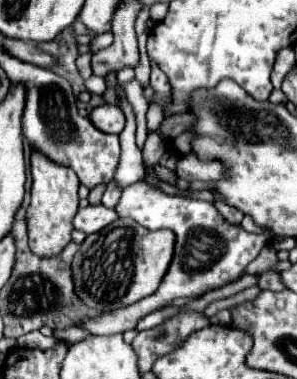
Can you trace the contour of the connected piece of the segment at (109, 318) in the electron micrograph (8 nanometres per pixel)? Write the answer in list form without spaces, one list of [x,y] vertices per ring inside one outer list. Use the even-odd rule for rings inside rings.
[[[138,180],[124,188],[122,198],[116,204],[116,212],[118,216],[134,218],[148,230],[156,228],[174,230],[176,252],[166,278],[152,296],[146,296],[128,308],[106,312],[92,320],[84,320],[84,328],[90,330],[92,334],[116,334],[132,330],[142,316],[170,304],[174,298],[196,296],[238,280],[244,274],[244,268],[258,256],[262,246],[268,244],[268,236],[248,234],[246,230],[242,230],[242,226],[228,224],[222,218],[222,214],[214,208],[214,204],[184,196],[168,196],[162,190],[154,188],[152,184],[146,184],[144,180]]]

